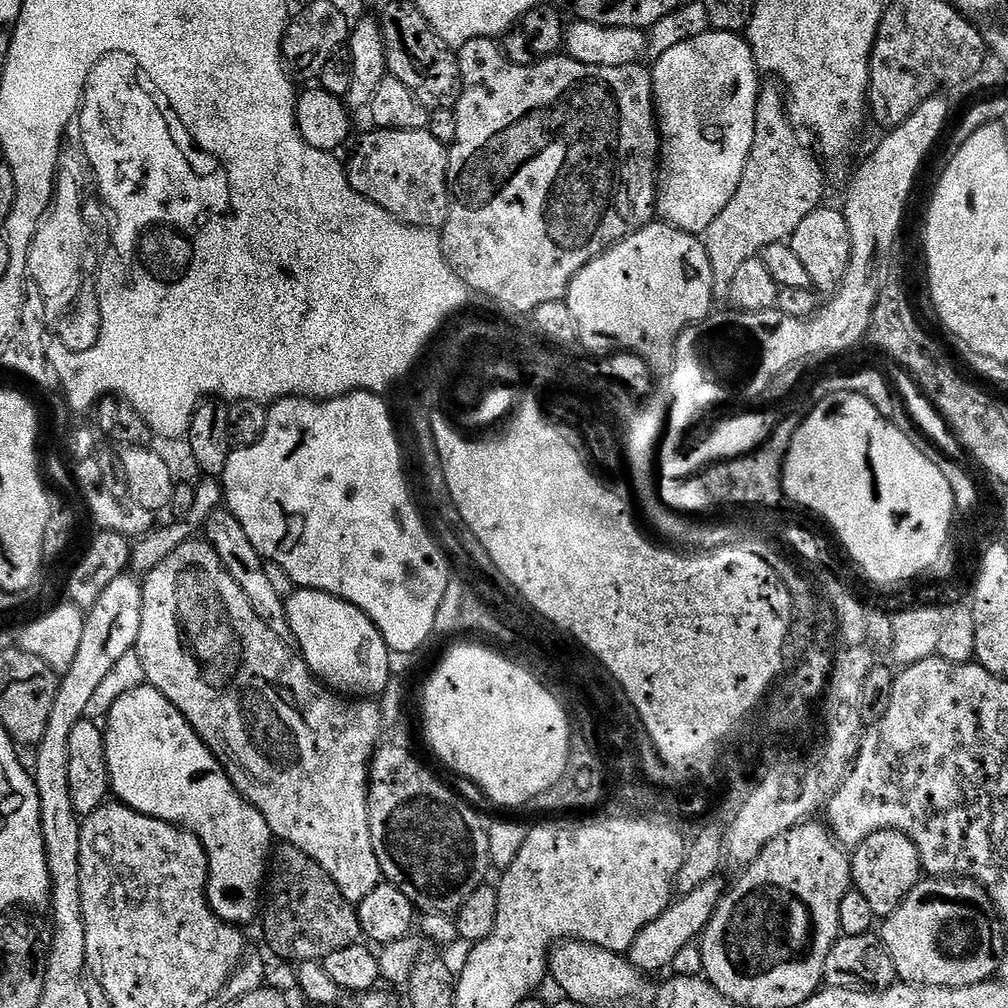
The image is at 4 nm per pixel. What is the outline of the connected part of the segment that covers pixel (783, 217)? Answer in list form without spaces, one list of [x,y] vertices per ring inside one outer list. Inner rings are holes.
[[[761,87],[756,103],[754,142],[742,182],[738,182],[734,198],[726,202],[726,210],[710,222],[706,233],[712,293],[717,301],[728,300],[728,291],[742,262],[757,259],[764,248],[776,241],[787,241],[798,222],[821,207],[823,201],[820,199],[824,196],[824,168],[800,137],[801,129],[789,115],[785,93],[781,89],[780,92]]]

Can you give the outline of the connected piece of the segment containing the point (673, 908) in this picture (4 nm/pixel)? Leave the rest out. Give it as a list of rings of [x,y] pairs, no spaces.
[[[713,878],[698,886],[696,890],[673,899],[664,913],[640,931],[638,938],[628,949],[626,955],[632,961],[632,965],[645,973],[660,972],[663,968],[671,969],[675,956],[686,946],[697,943],[703,937],[704,929],[712,921],[712,915],[724,899],[725,891],[726,884],[723,884],[720,878]]]

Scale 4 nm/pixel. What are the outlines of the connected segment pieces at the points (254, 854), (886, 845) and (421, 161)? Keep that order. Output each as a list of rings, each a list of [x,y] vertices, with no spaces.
[[[145,686],[130,690],[130,694],[122,694],[122,698],[110,706],[106,723],[108,728],[106,724],[103,729],[104,749],[111,795],[135,812],[178,824],[197,836],[208,852],[208,905],[219,920],[245,926],[255,916],[257,919],[262,912],[262,893],[266,888],[270,853],[274,848],[268,819],[240,794],[224,766],[190,721],[156,688]]]
[[[892,828],[870,834],[862,843],[855,845],[850,859],[855,891],[866,894],[866,902],[870,902],[880,918],[892,913],[922,879],[922,861],[916,843],[905,832],[895,832]]]
[[[385,128],[383,130],[375,130],[369,136],[364,137],[360,145],[356,148],[356,153],[352,156],[352,161],[347,161],[346,171],[348,173],[348,181],[350,186],[358,194],[362,194],[367,200],[373,200],[382,210],[386,210],[391,216],[396,217],[403,224],[412,224],[416,228],[431,228],[433,230],[443,229],[445,222],[448,220],[448,209],[450,207],[450,189],[448,186],[448,148],[436,136],[431,136],[428,130],[394,130],[393,128]]]

